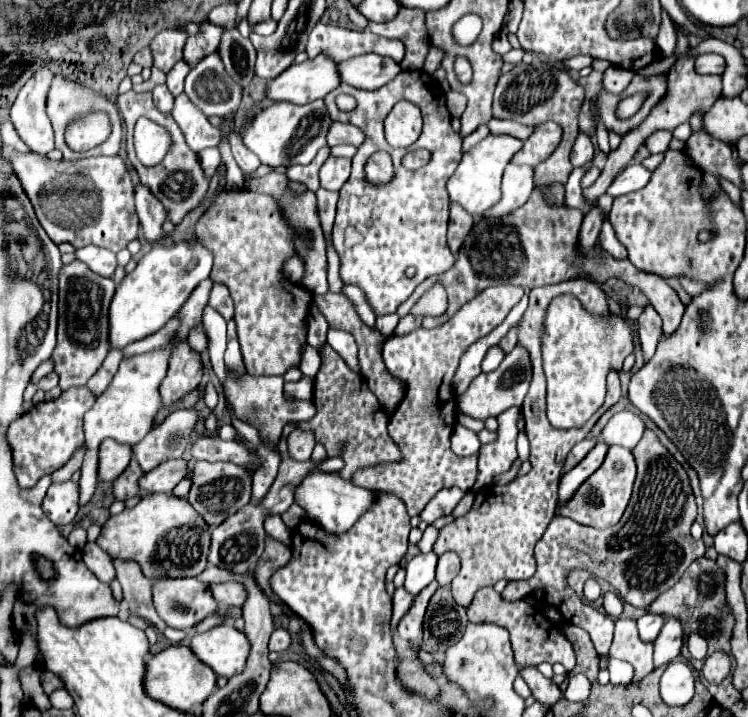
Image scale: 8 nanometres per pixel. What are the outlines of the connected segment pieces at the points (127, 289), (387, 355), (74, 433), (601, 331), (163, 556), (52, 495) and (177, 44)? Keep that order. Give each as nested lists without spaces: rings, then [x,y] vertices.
[[[199,236],[189,240],[175,240],[173,246],[153,246],[137,264],[137,268],[125,276],[117,286],[111,302],[111,348],[127,346],[149,334],[161,330],[169,318],[183,306],[195,286],[209,278],[213,268],[213,252],[203,246]]]
[[[491,286],[483,292],[479,292],[465,306],[461,306],[461,310],[455,316],[451,316],[443,326],[433,328],[433,330],[419,328],[419,330],[415,330],[411,334],[405,334],[405,336],[393,336],[383,346],[383,360],[385,360],[389,372],[393,376],[399,376],[405,382],[405,388],[407,388],[403,402],[391,414],[391,420],[389,420],[389,434],[395,440],[395,444],[401,448],[403,462],[401,464],[391,464],[391,466],[381,464],[379,468],[365,470],[365,476],[355,474],[355,484],[357,486],[397,496],[399,500],[405,502],[409,516],[417,516],[421,512],[421,508],[443,488],[457,486],[463,492],[469,492],[473,488],[475,476],[477,476],[477,454],[463,458],[463,456],[457,456],[457,454],[451,452],[451,434],[453,434],[455,416],[457,416],[457,396],[455,396],[455,390],[453,390],[453,376],[457,372],[457,366],[459,366],[459,360],[461,360],[463,352],[467,352],[467,348],[471,344],[475,344],[483,336],[487,336],[491,330],[495,330],[505,320],[509,310],[521,298],[523,298],[523,288],[519,288],[519,286]]]
[[[69,388],[61,392],[57,400],[41,402],[31,406],[19,420],[11,424],[7,430],[7,440],[13,448],[13,460],[15,460],[15,476],[21,488],[35,486],[43,476],[59,470],[65,466],[71,456],[85,444],[83,438],[83,416],[87,410],[93,408],[97,396],[87,388]]]
[[[557,296],[545,314],[541,334],[543,372],[547,376],[547,418],[555,428],[579,428],[597,412],[606,397],[607,372],[611,368],[621,370],[623,360],[633,352],[631,332],[623,318],[611,314],[609,320],[589,314],[575,296]]]
[[[147,494],[139,500],[135,508],[125,508],[121,514],[111,516],[103,528],[101,536],[97,538],[97,544],[111,556],[111,558],[127,558],[137,560],[143,568],[143,574],[147,578],[153,576],[199,576],[207,566],[207,554],[211,546],[211,534],[207,522],[195,512],[195,508],[175,494]]]
[[[77,482],[65,484],[51,484],[47,496],[43,500],[43,512],[55,526],[71,524],[79,510],[79,492]]]
[[[177,30],[159,32],[149,44],[153,54],[153,65],[163,72],[169,72],[173,64],[183,58],[185,40],[187,40],[187,34]]]

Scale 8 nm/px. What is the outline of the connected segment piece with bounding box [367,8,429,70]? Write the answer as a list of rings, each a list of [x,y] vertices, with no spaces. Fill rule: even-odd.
[[[401,8],[395,20],[379,22],[379,24],[367,22],[367,28],[373,34],[379,34],[385,38],[397,38],[405,44],[407,52],[405,52],[405,58],[401,60],[401,68],[415,68],[415,70],[423,68],[423,60],[429,46],[423,10]]]

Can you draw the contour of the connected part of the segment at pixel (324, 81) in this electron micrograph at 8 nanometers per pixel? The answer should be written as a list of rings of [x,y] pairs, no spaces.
[[[323,52],[301,64],[291,64],[291,68],[267,84],[267,98],[293,104],[309,104],[325,98],[341,84],[337,66],[339,64]]]

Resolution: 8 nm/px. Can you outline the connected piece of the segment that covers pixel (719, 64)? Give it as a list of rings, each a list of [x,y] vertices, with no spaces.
[[[701,54],[695,61],[695,70],[699,74],[723,74],[725,58],[719,54]]]

